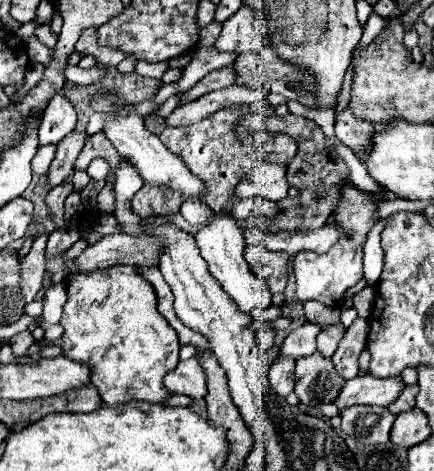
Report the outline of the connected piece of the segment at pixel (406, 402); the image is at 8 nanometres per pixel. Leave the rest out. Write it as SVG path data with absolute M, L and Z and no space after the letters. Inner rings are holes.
M414 384L414 386L406 386L404 392L400 394L400 398L398 398L394 404L388 406L388 410L394 412L394 414L398 414L398 412L404 412L404 410L408 410L408 408L414 408L416 392L418 392L418 386L416 386L416 384Z

